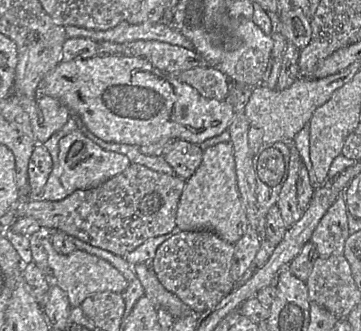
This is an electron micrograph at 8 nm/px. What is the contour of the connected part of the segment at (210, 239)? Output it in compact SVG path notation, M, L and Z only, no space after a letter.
M209 230L180 231L163 242L150 265L158 280L195 314L215 307L234 288L230 270L234 246Z

